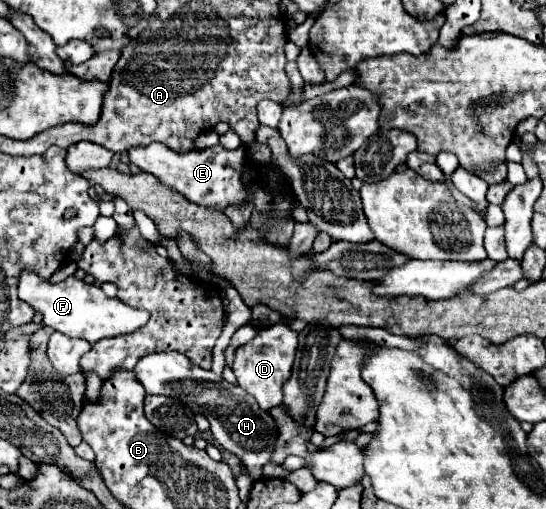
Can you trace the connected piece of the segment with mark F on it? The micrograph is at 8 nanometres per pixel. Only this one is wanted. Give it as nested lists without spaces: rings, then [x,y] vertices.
[[[20,271],[18,283],[18,297],[28,303],[36,313],[42,313],[44,325],[68,335],[68,337],[82,337],[88,343],[96,343],[104,337],[124,335],[140,329],[148,321],[148,311],[134,309],[120,299],[110,299],[98,285],[88,285],[84,279],[66,277],[60,283],[50,283],[48,279],[40,279],[40,275],[32,271]]]

